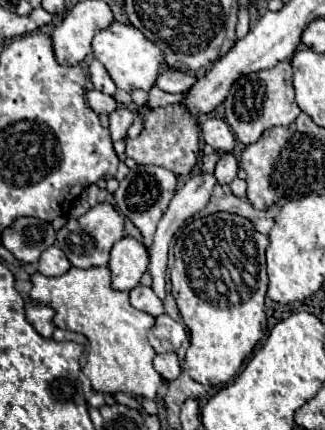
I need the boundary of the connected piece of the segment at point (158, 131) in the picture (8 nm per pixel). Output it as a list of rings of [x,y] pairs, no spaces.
[[[173,103],[167,107],[139,107],[137,109],[143,115],[143,129],[135,139],[127,139],[127,151],[125,155],[141,165],[159,165],[175,175],[189,175],[193,167],[197,165],[199,157],[199,123],[189,113],[189,109],[181,103]]]

